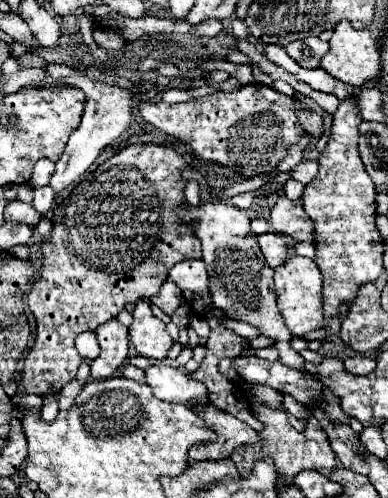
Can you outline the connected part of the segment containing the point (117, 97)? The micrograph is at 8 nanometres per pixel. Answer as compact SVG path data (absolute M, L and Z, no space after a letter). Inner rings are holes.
M46 64L44 66L46 72L50 74L50 78L58 84L68 84L68 86L76 86L86 94L86 104L84 104L84 114L82 114L82 122L78 126L78 130L70 136L70 142L66 144L64 154L60 156L60 160L56 162L56 172L52 174L50 186L54 192L62 192L66 186L70 186L72 182L76 182L90 166L92 162L98 158L98 154L110 144L114 142L122 132L126 132L130 128L132 122L132 108L134 108L134 94L130 90L120 90L114 86L108 86L100 80L90 80L86 76L80 76L74 68L64 66L64 64Z

